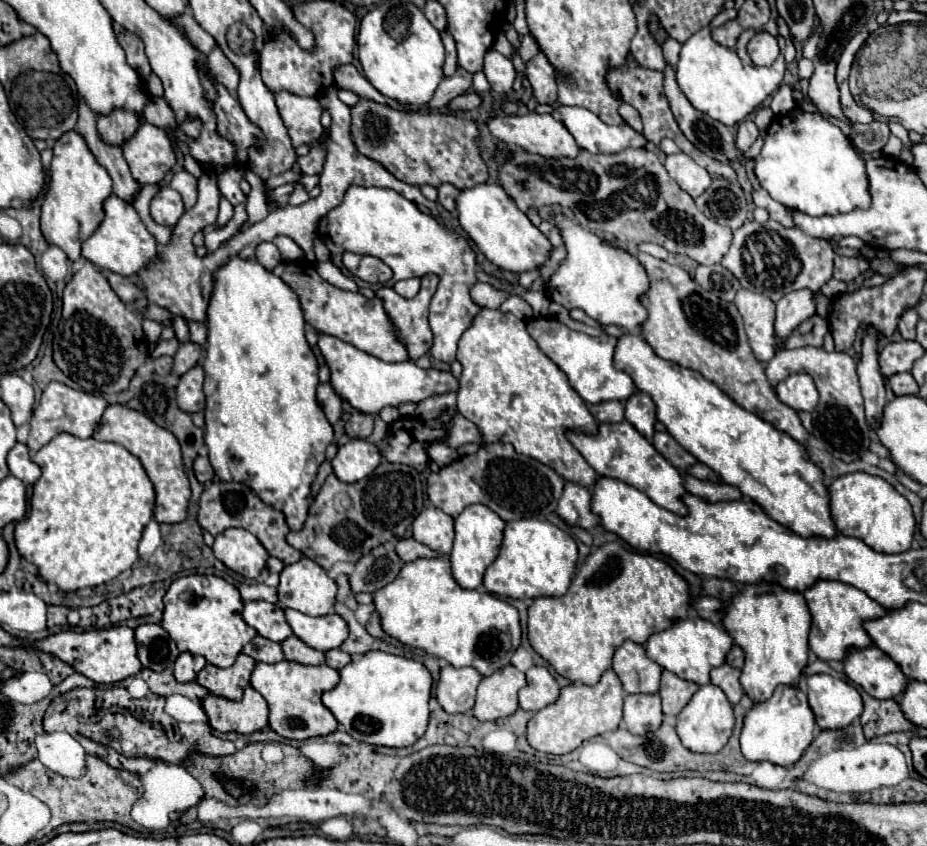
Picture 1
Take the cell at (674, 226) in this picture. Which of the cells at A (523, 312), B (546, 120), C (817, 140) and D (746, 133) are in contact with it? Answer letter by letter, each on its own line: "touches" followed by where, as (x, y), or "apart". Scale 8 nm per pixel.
A: apart
B: touches (543, 155)
C: apart
D: apart

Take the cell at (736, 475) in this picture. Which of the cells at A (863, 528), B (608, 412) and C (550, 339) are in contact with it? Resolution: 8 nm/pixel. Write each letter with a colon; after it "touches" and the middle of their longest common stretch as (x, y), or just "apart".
A: touches (829, 507)
B: apart
C: touches (621, 369)

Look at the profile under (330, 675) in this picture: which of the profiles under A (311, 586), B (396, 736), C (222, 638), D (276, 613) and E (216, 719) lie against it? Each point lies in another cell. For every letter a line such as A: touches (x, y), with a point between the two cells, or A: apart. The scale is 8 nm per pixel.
A: apart
B: touches (326, 706)
C: apart
D: apart
E: touches (264, 699)

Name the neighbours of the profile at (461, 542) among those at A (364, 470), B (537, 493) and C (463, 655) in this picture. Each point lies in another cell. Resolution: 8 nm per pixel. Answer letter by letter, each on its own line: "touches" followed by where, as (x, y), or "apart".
A: apart
B: touches (486, 507)
C: touches (456, 580)

